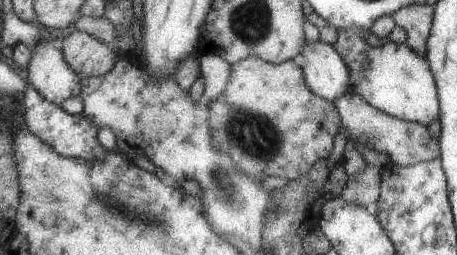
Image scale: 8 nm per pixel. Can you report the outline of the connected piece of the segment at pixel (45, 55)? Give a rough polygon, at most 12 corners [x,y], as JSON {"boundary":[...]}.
{"boundary":[[59,34],[41,39],[28,83],[60,106],[80,95],[81,77],[64,61]]}

